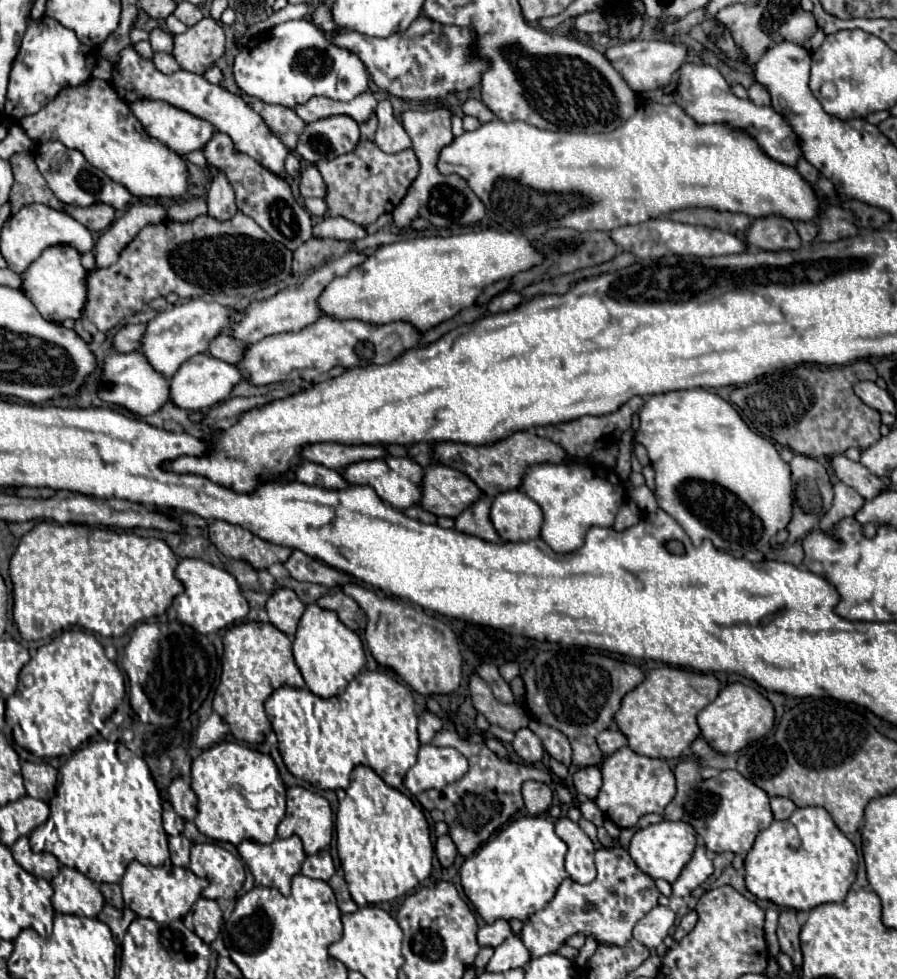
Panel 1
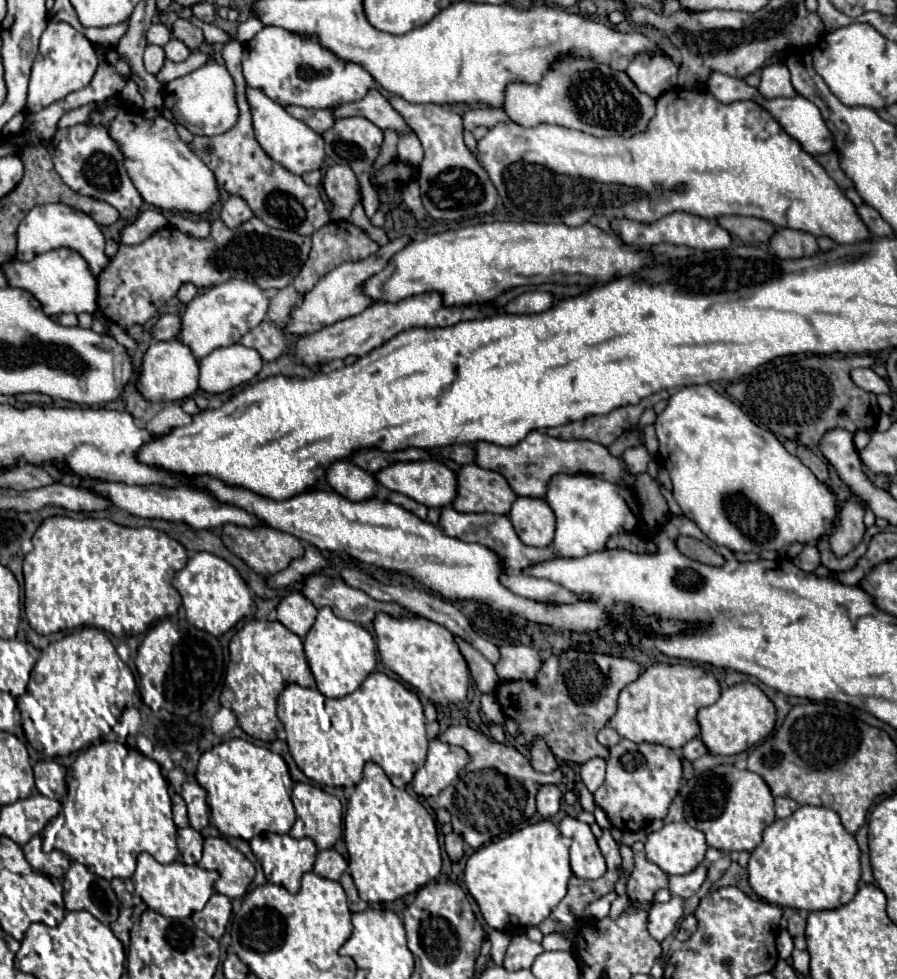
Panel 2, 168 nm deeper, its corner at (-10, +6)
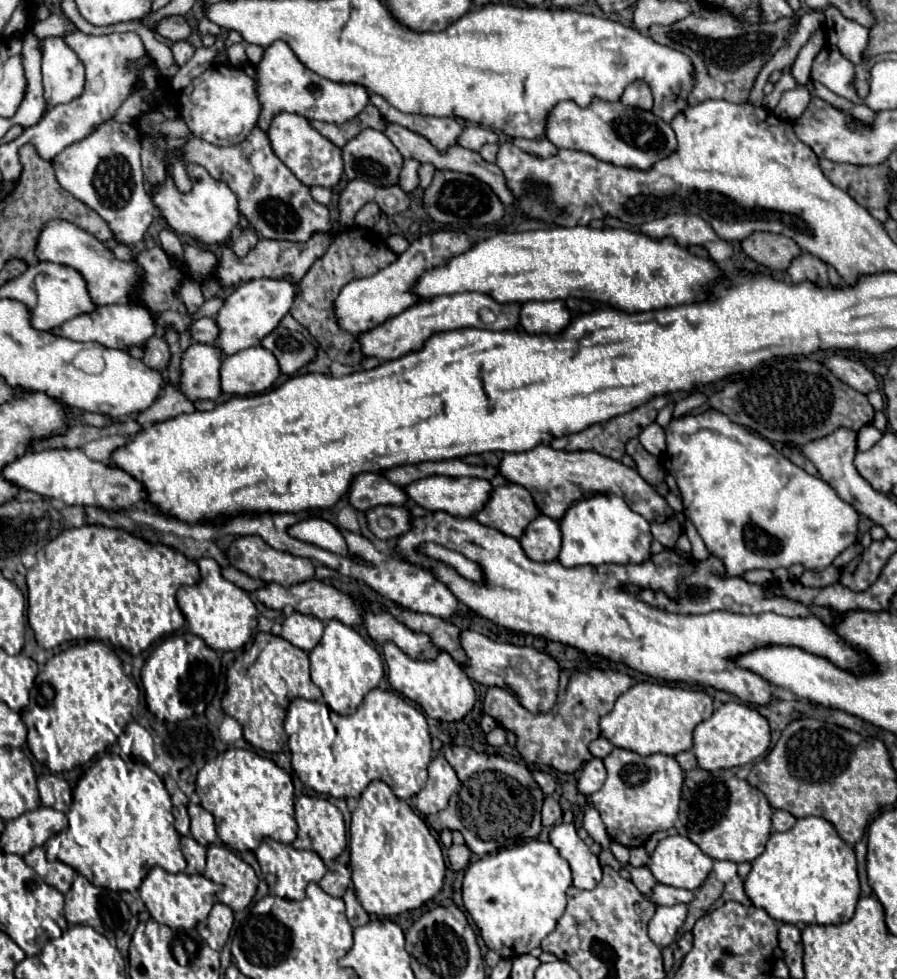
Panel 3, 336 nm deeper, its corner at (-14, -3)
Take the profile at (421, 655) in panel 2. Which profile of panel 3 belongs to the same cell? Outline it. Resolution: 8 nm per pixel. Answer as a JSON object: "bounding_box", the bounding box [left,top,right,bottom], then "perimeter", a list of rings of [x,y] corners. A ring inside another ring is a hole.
{"bounding_box":[384,641,476,721],"perimeter":[[[392,641],[384,643],[384,661],[388,665],[388,681],[394,691],[418,703],[426,715],[438,721],[460,721],[476,703],[476,693],[470,677],[464,673],[448,651],[440,651],[436,659],[414,659]]]}

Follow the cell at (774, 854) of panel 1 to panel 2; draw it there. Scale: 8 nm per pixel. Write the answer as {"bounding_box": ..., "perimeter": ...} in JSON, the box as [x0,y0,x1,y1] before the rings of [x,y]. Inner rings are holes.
{"bounding_box":[748,806,860,910],"perimeter":[[[800,806],[792,816],[772,822],[764,830],[762,844],[752,850],[748,862],[748,882],[750,888],[770,904],[788,906],[794,910],[834,910],[848,904],[860,880],[860,850],[850,832],[844,830],[836,812],[818,806]]]}

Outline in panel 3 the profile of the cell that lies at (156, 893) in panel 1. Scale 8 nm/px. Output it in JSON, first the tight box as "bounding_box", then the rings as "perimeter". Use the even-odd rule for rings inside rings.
{"bounding_box":[140,867,224,929],"perimeter":[[[152,867],[140,885],[140,895],[154,921],[168,925],[170,929],[192,929],[208,917],[220,889],[224,889],[220,883],[210,881],[204,875],[168,873],[162,867]]]}

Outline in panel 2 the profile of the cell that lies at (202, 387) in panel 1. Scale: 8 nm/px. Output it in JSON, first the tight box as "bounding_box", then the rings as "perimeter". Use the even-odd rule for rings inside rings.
{"bounding_box":[200,344,262,394],"perimeter":[[[232,344],[216,348],[200,360],[200,388],[210,394],[226,392],[256,378],[262,370],[262,356],[254,348]]]}

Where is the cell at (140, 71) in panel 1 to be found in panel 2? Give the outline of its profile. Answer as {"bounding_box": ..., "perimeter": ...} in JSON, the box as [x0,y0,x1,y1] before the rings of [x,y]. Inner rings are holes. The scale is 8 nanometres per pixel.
{"bounding_box":[246,88,326,174],"perimeter":[[[248,88],[246,96],[248,96],[250,108],[252,108],[256,140],[260,142],[260,146],[264,148],[264,152],[272,160],[282,164],[292,174],[312,172],[312,170],[318,170],[322,166],[322,162],[326,158],[326,152],[324,152],[324,138],[320,134],[316,134],[302,120],[296,120],[294,116],[290,116],[284,106],[280,106],[278,102],[264,96],[264,92],[256,92],[254,88]]]}

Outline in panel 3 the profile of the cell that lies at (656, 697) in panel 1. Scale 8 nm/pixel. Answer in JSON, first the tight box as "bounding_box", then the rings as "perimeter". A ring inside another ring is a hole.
{"bounding_box":[600,683,714,755],"perimeter":[[[638,683],[618,697],[614,709],[600,719],[602,735],[620,749],[630,749],[640,755],[678,755],[692,749],[694,727],[708,719],[714,711],[714,701],[704,691],[670,687],[662,683]]]}

